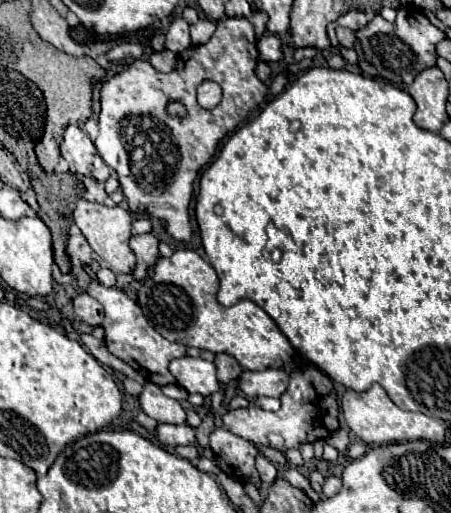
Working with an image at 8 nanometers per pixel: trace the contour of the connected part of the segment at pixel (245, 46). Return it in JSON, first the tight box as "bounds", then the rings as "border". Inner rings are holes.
{"bounds":[94,17,268,241],"border":[[[244,17],[222,19],[208,43],[178,55],[172,73],[160,73],[140,59],[102,85],[100,133],[94,139],[98,155],[116,171],[128,209],[136,215],[164,221],[166,233],[176,241],[190,241],[192,237],[188,207],[198,171],[212,159],[218,143],[266,101],[268,89],[254,75],[256,63],[254,25]],[[206,79],[222,87],[222,101],[214,109],[202,109],[196,103],[196,89]],[[170,101],[180,101],[186,115],[168,117],[166,105]]]}

